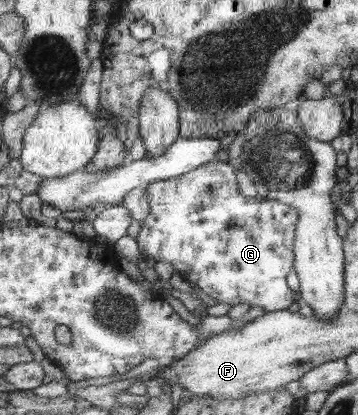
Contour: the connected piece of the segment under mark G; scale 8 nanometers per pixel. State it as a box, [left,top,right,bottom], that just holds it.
[136,161,299,313]

